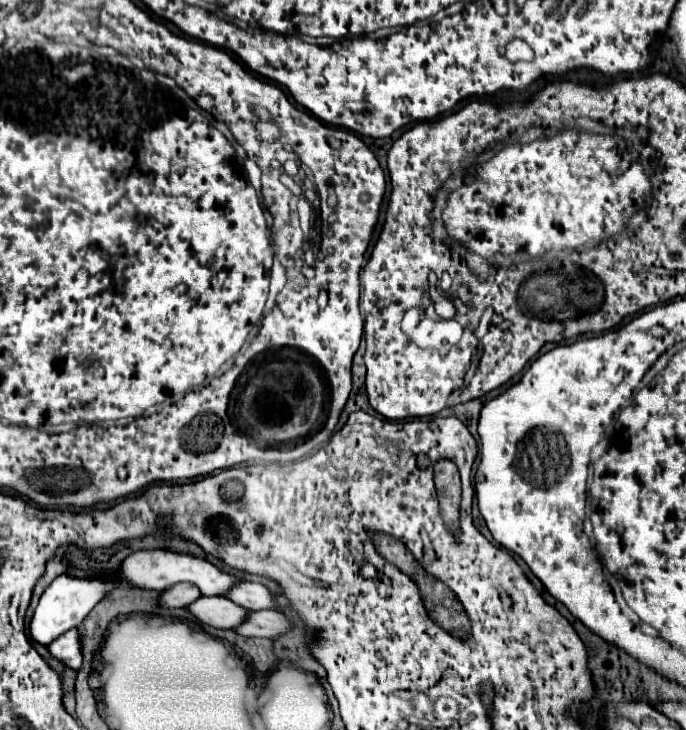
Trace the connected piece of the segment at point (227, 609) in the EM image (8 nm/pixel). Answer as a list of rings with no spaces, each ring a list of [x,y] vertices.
[[[201,596],[197,602],[193,602],[189,606],[189,610],[205,624],[215,626],[215,628],[223,628],[223,630],[235,630],[237,626],[243,624],[245,616],[249,614],[247,608],[229,602],[229,598],[225,596]]]

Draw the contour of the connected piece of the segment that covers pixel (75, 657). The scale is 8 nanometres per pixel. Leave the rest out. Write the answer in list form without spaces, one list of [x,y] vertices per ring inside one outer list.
[[[69,630],[63,636],[59,636],[55,642],[49,644],[49,654],[61,660],[65,666],[79,670],[81,668],[81,646],[79,646],[79,632]]]

